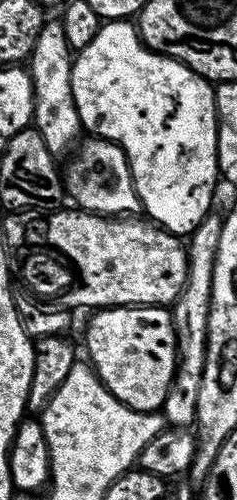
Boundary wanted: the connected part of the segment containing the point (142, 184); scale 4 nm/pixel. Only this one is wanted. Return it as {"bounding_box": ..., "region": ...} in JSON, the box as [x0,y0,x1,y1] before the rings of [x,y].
{"bounding_box":[70,21,219,237],"region":[[[105,21],[102,22],[99,33],[95,33],[85,48],[76,52],[70,69],[70,93],[73,95],[73,105],[77,107],[81,126],[90,136],[98,139],[107,139],[121,147],[122,153],[126,155],[129,162],[131,174],[133,175],[134,189],[140,199],[144,214],[156,226],[164,227],[172,235],[188,237],[194,229],[205,220],[205,216],[214,210],[213,190],[219,184],[219,172],[217,170],[217,97],[214,84],[202,75],[197,75],[186,63],[180,63],[178,59],[172,59],[169,55],[160,55],[158,51],[152,51],[141,39],[138,28],[132,27],[129,21]]]}

